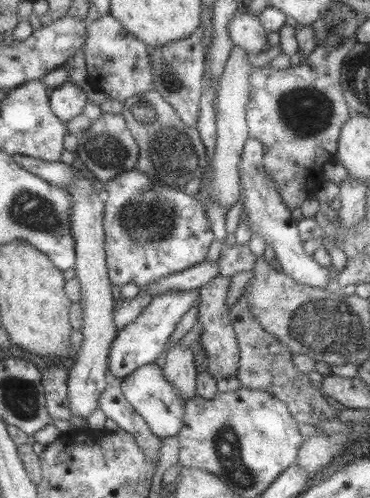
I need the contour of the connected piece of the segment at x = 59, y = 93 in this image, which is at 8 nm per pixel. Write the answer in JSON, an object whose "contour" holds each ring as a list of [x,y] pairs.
{"contour":[[[71,80],[52,90],[53,112],[65,124],[82,115],[85,105],[87,105],[87,92]]]}

